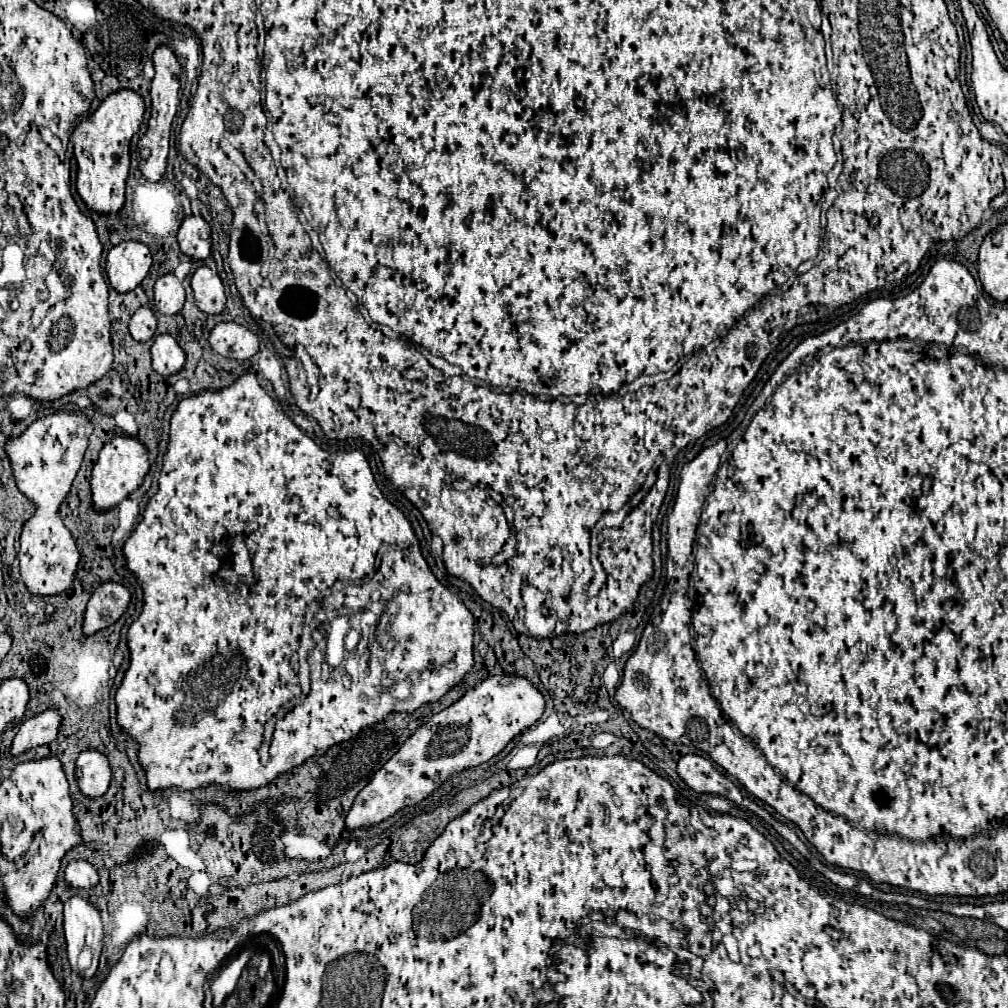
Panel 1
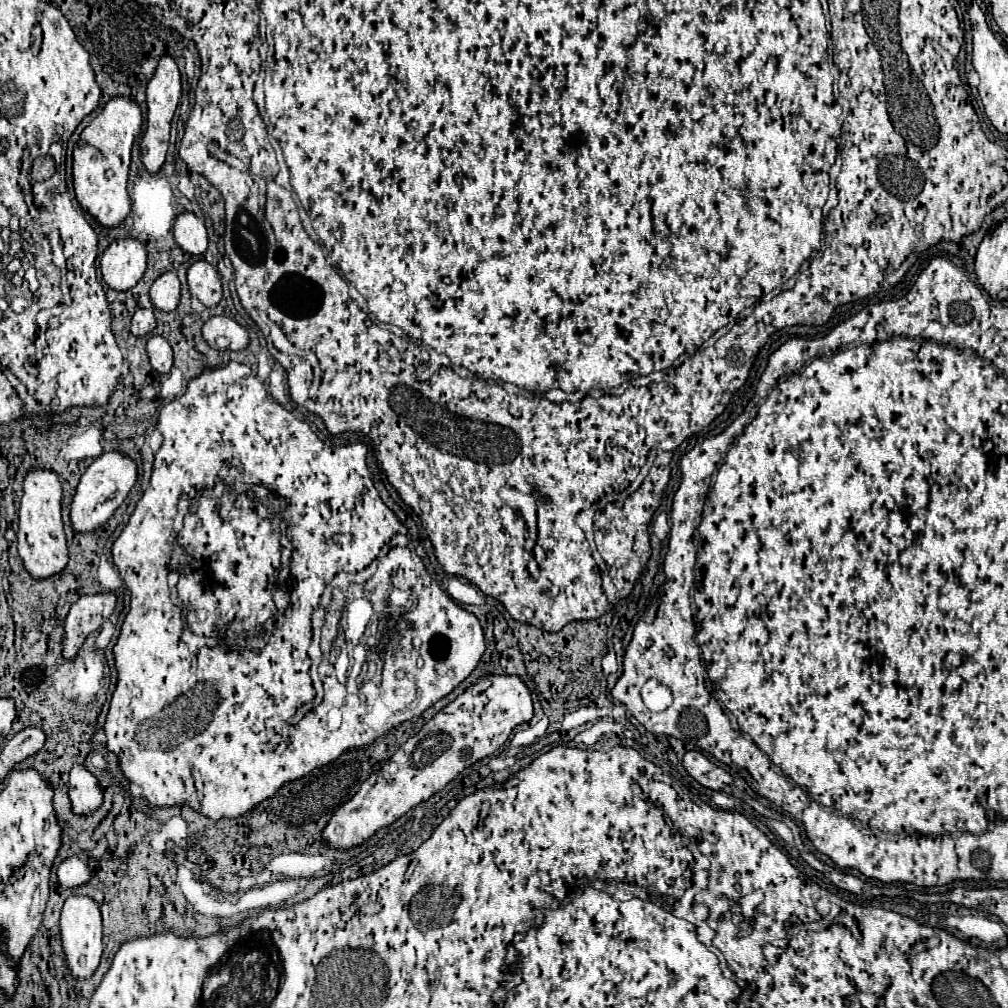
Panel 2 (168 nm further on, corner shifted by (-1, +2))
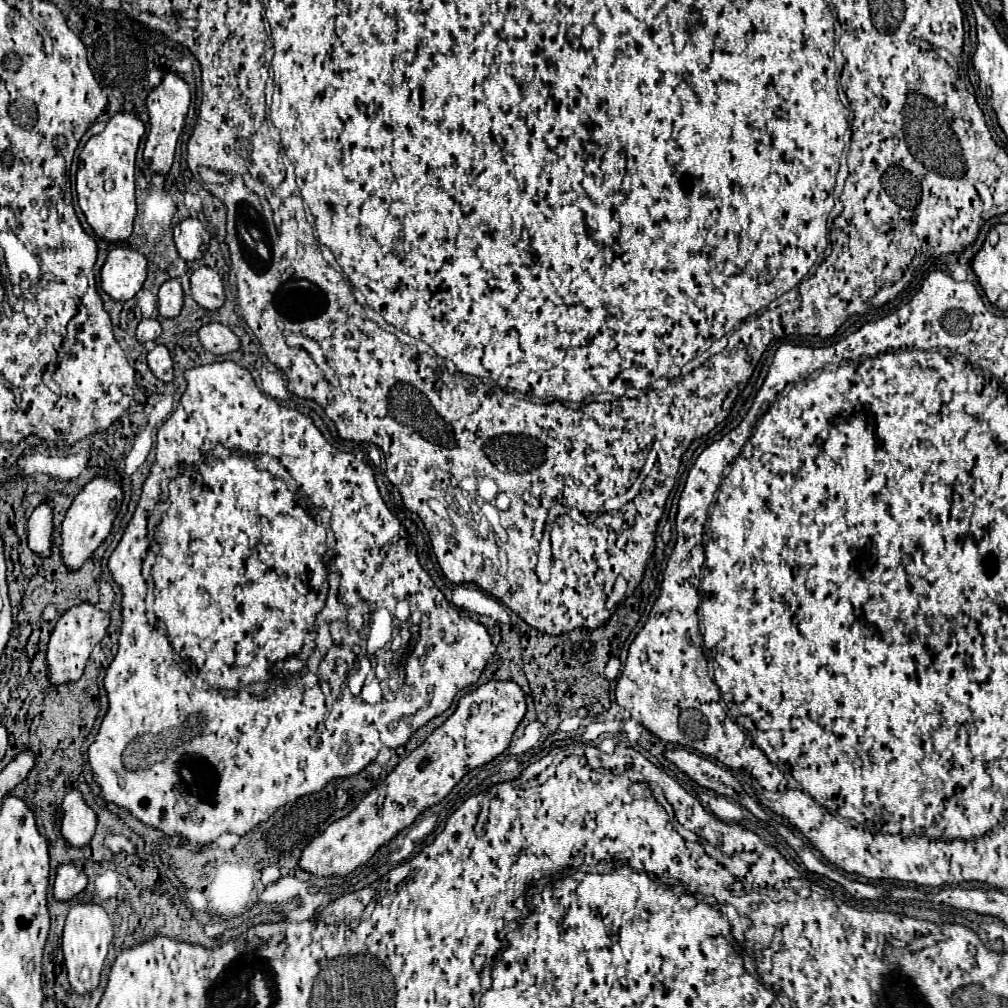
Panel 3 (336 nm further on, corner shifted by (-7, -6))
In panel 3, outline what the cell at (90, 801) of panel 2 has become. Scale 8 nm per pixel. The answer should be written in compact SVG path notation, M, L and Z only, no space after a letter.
M72 790L64 796L62 804L56 808L56 818L60 818L60 834L68 846L82 848L90 844L96 830L96 814L84 802L78 790Z

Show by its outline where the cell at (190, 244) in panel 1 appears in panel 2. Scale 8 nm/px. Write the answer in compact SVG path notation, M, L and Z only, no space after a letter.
M184 212L176 218L174 238L176 238L178 246L188 254L204 254L208 248L206 226L192 212Z

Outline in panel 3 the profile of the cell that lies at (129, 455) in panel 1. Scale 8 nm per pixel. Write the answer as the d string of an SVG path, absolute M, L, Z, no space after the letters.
M94 478L90 484L82 488L82 492L74 498L72 506L68 508L64 520L62 520L62 544L60 544L60 556L64 566L74 572L80 570L82 564L92 556L92 552L106 540L106 536L112 530L112 522L120 510L122 504L122 488L118 482L108 478Z

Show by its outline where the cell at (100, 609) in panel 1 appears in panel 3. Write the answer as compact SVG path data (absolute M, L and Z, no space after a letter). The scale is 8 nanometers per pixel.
M88 602L68 608L58 618L58 622L52 630L50 642L48 642L48 652L46 652L46 666L48 666L50 684L58 686L58 684L66 684L66 682L76 682L82 676L84 666L88 664L88 658L90 658L90 652L106 634L108 624L110 624L110 616L104 610L98 610L96 606L92 606Z

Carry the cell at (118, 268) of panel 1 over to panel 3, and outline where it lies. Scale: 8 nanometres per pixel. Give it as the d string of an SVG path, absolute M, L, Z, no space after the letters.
M114 248L100 270L102 290L118 302L126 302L138 294L146 280L146 258L138 250Z

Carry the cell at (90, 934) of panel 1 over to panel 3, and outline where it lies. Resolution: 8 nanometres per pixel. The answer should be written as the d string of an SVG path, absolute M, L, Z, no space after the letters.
M74 904L70 908L64 924L64 934L62 934L62 952L64 952L64 964L68 970L68 980L76 994L88 994L98 988L100 972L106 960L112 936L114 936L114 928L102 906Z

